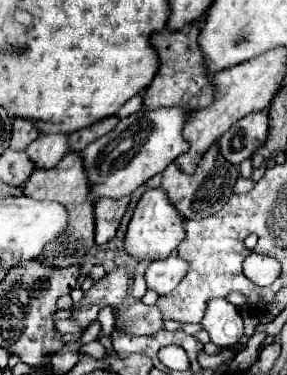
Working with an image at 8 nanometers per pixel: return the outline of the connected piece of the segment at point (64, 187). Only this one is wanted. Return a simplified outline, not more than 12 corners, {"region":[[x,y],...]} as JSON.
{"region":[[79,153],[35,169],[23,195],[65,205],[69,225],[37,257],[63,269],[95,245],[93,201]]}

